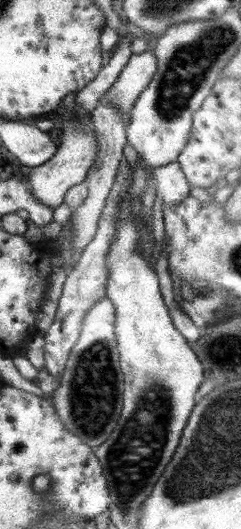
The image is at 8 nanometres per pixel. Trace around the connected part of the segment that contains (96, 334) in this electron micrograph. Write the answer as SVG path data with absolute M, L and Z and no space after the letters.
M105 297L97 300L97 303L89 308L83 320L79 339L69 354L59 387L52 393L52 405L59 414L64 428L77 435L89 447L96 449L110 437L111 431L117 425L122 410L123 387L124 373L120 368L120 353L115 333L115 310L111 300Z

